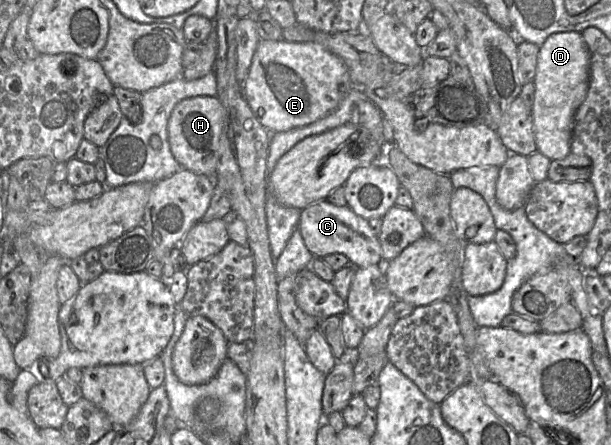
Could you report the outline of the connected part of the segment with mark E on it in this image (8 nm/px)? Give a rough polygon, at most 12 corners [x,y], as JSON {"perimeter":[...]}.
{"perimeter":[[260,39],[244,96],[279,133],[352,88],[323,46]]}

